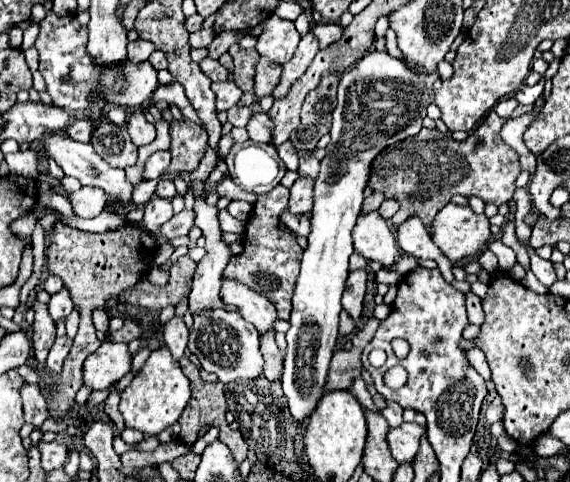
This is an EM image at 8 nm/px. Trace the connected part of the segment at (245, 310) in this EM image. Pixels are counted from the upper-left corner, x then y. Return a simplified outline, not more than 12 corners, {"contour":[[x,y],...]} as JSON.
{"contour":[[223,278],[221,298],[259,334],[279,320],[275,306],[245,284]]}

